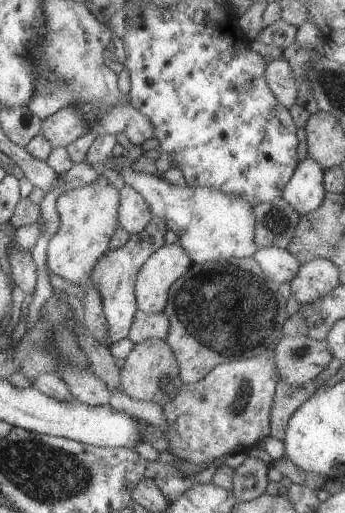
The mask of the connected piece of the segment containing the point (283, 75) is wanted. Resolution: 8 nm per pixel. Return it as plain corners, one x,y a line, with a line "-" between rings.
283,56
266,60
264,79
277,102
289,110
296,102
298,90
291,67

